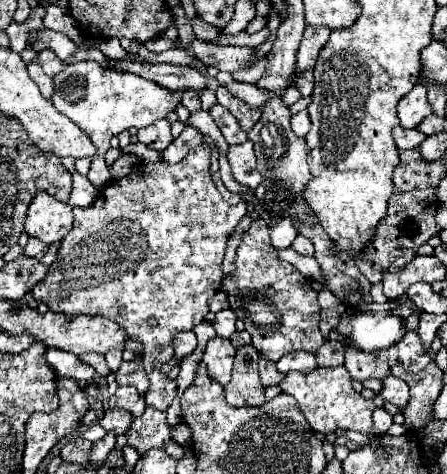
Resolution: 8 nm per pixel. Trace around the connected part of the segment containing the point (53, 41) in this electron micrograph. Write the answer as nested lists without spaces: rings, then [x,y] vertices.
[[[42,28],[40,30],[40,40],[32,44],[32,48],[36,52],[40,52],[42,48],[50,48],[56,52],[56,56],[60,60],[68,60],[70,56],[74,56],[78,52],[78,44],[72,42],[68,36],[64,34],[58,34],[58,32],[52,32],[48,28]]]

